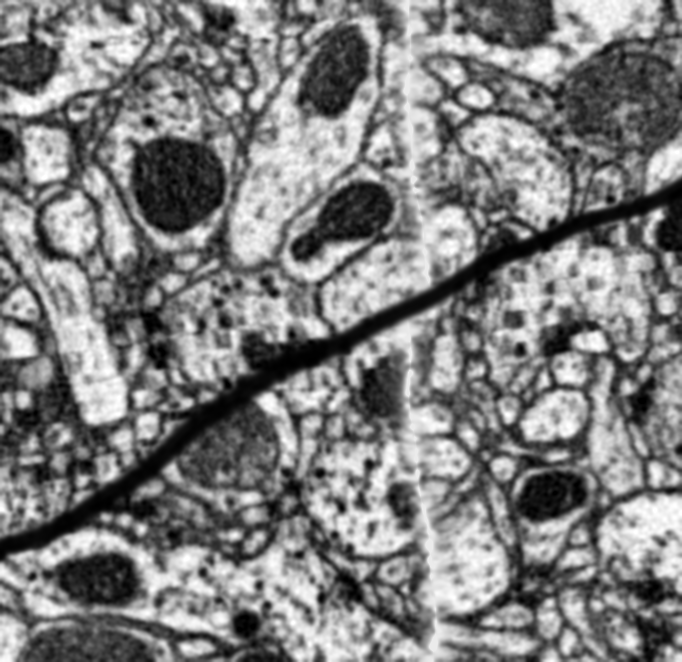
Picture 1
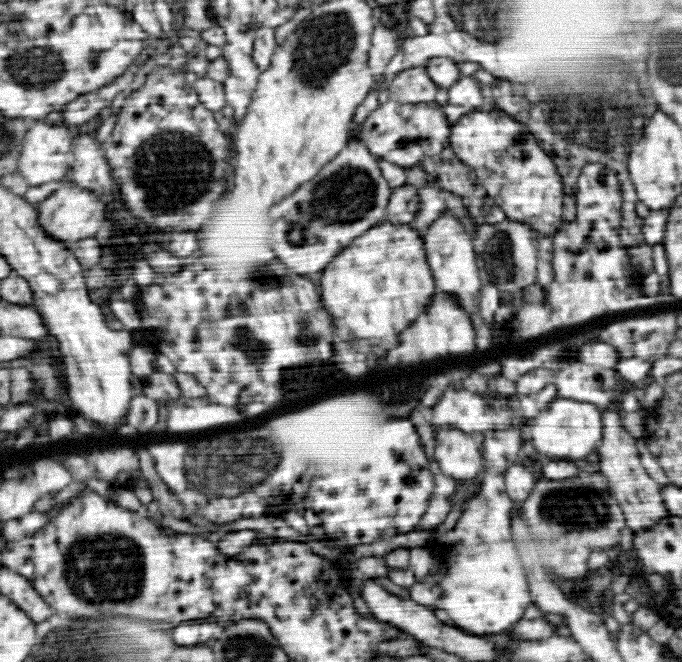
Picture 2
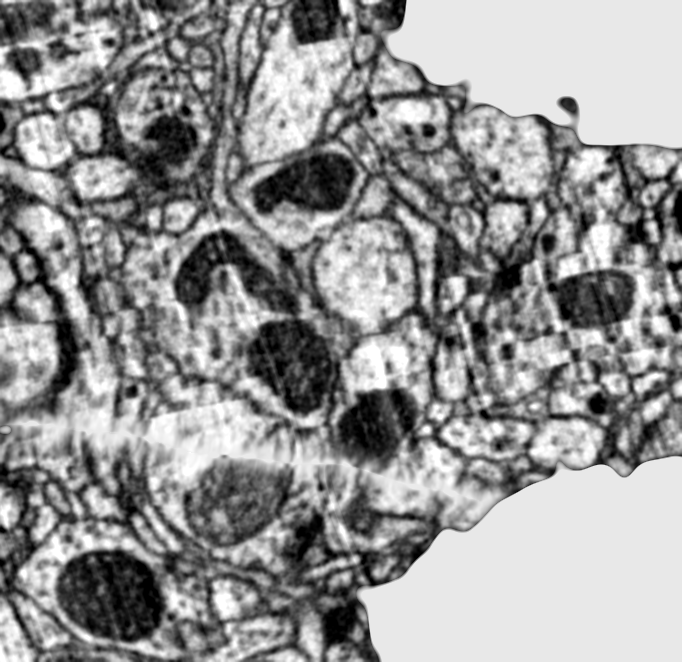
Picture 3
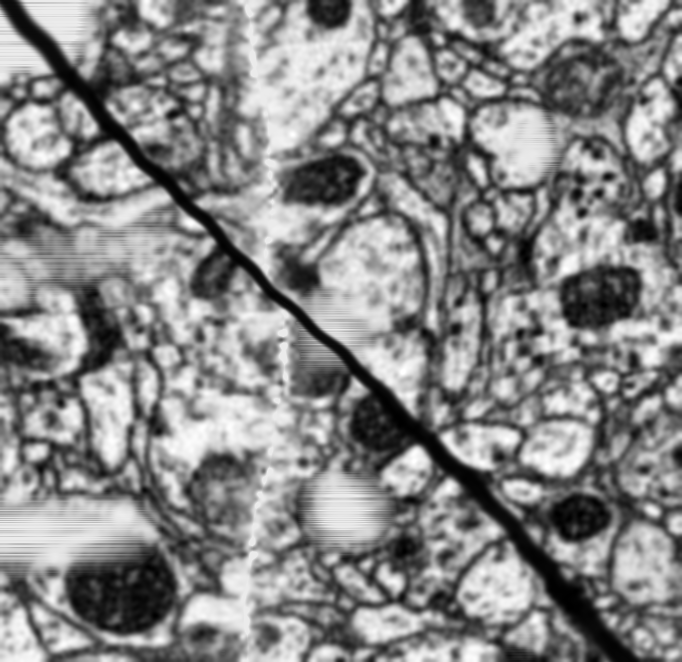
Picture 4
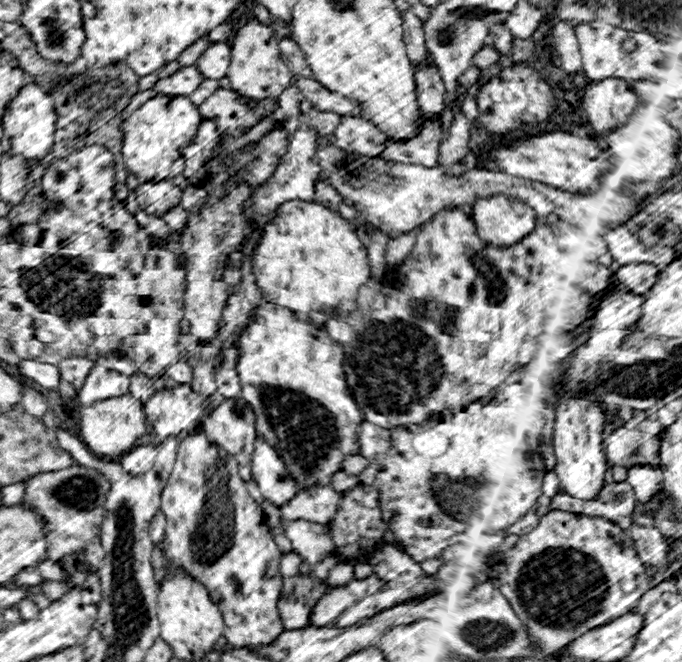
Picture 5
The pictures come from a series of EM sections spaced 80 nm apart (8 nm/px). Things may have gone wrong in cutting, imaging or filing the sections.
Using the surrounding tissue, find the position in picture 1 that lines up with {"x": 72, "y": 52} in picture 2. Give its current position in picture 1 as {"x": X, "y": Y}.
{"x": 60, "y": 49}

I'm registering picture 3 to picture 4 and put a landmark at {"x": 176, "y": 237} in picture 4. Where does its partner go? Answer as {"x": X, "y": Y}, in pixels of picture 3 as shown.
{"x": 160, "y": 236}

